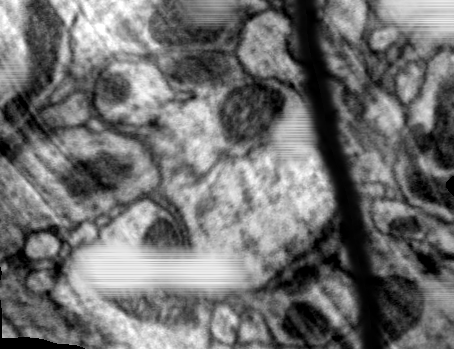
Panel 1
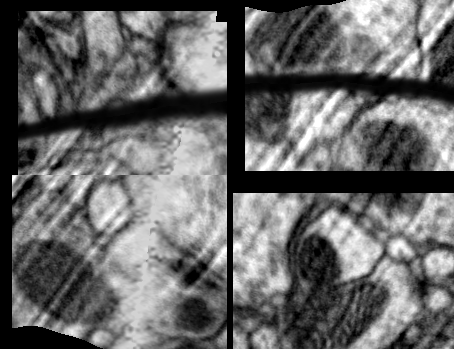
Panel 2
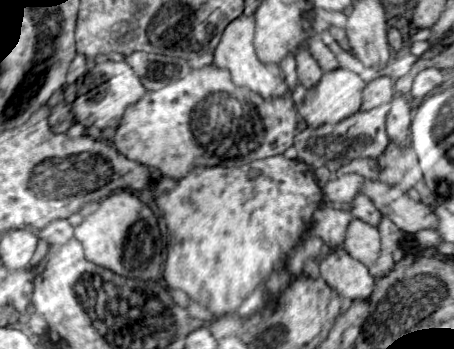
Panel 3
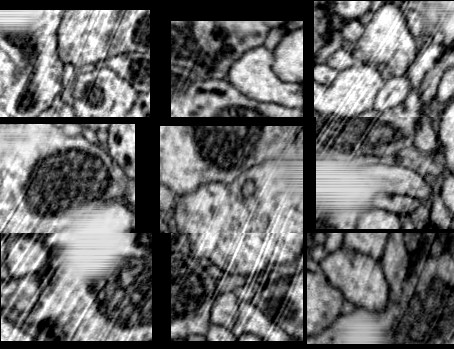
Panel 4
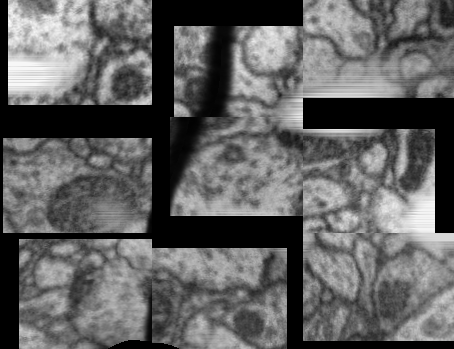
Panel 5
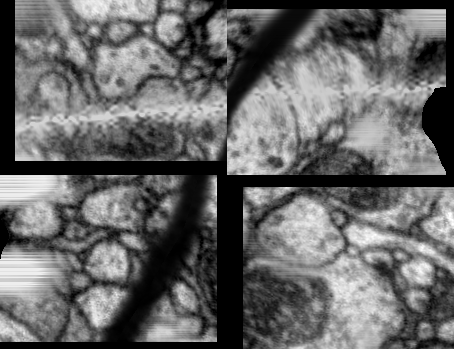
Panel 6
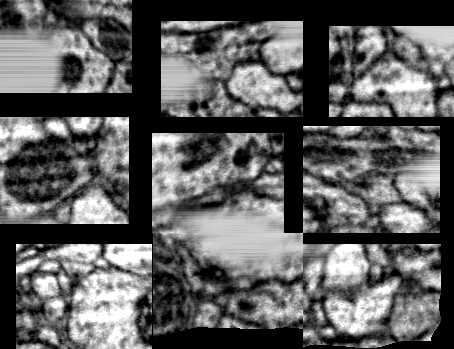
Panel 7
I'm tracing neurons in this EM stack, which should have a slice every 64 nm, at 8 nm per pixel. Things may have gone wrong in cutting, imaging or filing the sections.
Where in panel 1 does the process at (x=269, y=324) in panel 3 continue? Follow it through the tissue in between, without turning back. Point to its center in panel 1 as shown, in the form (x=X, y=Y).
(x=321, y=307)

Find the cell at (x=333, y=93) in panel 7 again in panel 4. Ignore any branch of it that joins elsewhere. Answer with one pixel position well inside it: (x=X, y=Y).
(x=339, y=60)

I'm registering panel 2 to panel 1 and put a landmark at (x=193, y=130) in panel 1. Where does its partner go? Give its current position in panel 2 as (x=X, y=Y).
(x=318, y=102)

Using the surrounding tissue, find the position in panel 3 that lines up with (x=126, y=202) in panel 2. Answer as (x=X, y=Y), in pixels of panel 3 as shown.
(x=348, y=233)

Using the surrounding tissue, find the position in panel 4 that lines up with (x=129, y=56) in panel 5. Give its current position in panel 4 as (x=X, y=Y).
(x=91, y=74)

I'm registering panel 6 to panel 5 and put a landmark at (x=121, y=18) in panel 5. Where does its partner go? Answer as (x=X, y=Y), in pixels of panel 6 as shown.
(x=347, y=15)

